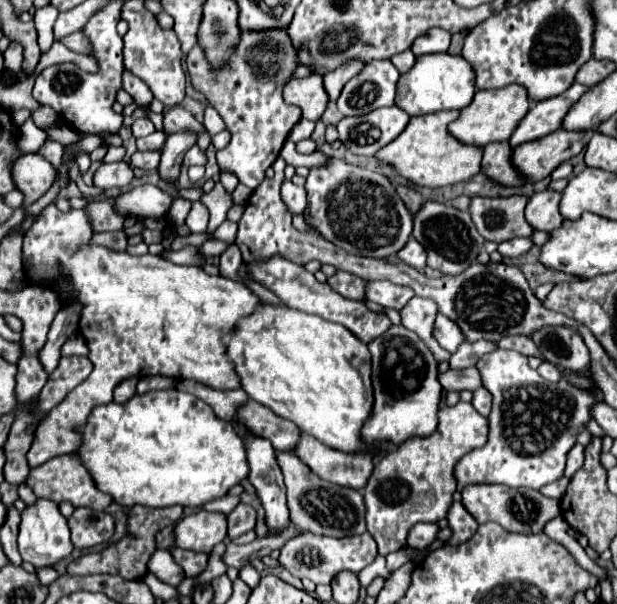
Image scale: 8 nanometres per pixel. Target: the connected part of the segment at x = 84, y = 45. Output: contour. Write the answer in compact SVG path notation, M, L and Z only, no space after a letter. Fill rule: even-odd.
M78 31L78 33L72 33L72 35L64 37L64 39L60 39L60 43L64 43L64 45L66 45L68 49L72 49L74 53L92 55L92 45L90 45L88 37L86 37L82 31Z

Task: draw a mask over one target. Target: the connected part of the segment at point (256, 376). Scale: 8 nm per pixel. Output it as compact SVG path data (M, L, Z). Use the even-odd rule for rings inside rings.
M260 305L258 311L240 319L236 331L228 341L228 355L236 365L242 389L258 403L270 407L276 415L294 421L300 431L316 437L320 443L334 447L342 453L366 453L372 457L384 457L394 447L386 441L364 443L362 427L374 405L372 381L370 381L370 351L366 343L352 335L344 325L330 323L318 315L308 315L290 307Z

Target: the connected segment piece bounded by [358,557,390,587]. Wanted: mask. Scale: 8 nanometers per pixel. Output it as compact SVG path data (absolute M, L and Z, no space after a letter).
M376 557L368 567L364 567L364 571L360 571L360 575L358 575L358 581L360 581L362 587L368 587L370 581L372 581L374 577L378 577L378 575L384 577L384 579L390 577L390 573L386 571L386 561L384 561L384 557Z

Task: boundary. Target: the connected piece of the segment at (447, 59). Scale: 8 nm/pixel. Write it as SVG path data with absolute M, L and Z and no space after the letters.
M428 53L416 57L414 67L400 75L396 105L402 107L402 111L406 111L408 115L426 115L442 109L462 109L472 101L474 93L474 71L464 57L448 53Z

